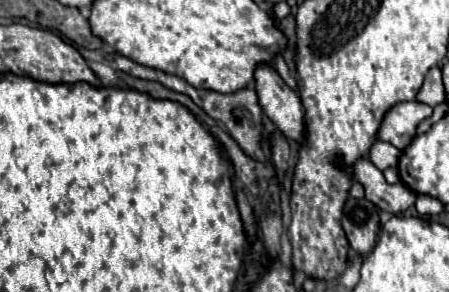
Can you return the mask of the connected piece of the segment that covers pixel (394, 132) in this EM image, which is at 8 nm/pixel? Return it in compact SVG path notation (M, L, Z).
M407 101L407 103L397 103L395 107L391 107L379 127L377 139L379 141L387 141L391 145L395 145L397 149L405 149L411 139L415 137L415 129L417 125L431 117L433 109L425 103L417 103L417 101Z

